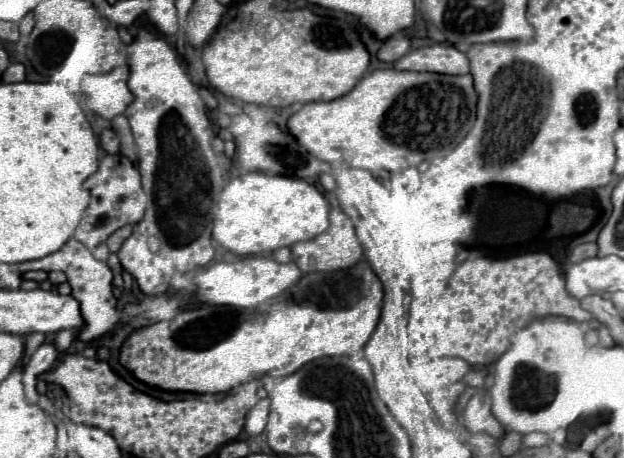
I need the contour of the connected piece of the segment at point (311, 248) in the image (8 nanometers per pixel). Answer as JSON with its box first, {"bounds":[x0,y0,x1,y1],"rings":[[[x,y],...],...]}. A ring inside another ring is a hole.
{"bounds":[291,206,363,274],"rings":[[[331,206],[329,230],[325,230],[325,234],[319,234],[313,240],[293,244],[291,254],[293,254],[293,262],[299,266],[299,270],[303,274],[307,274],[307,272],[333,272],[333,270],[347,270],[347,268],[353,268],[355,264],[359,264],[363,258],[363,248],[355,236],[355,226],[349,220],[349,216],[341,208]]]}

